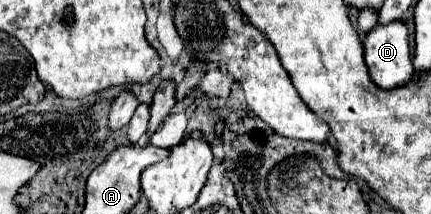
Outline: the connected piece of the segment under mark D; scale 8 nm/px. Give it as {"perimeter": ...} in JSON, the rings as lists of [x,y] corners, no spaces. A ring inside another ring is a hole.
{"perimeter":[[[393,21],[389,25],[377,25],[367,35],[363,47],[365,47],[365,63],[367,63],[367,69],[369,69],[369,77],[377,87],[389,91],[389,89],[403,87],[411,81],[415,69],[413,69],[413,63],[411,63],[411,51],[409,51],[407,25],[405,23]]]}

